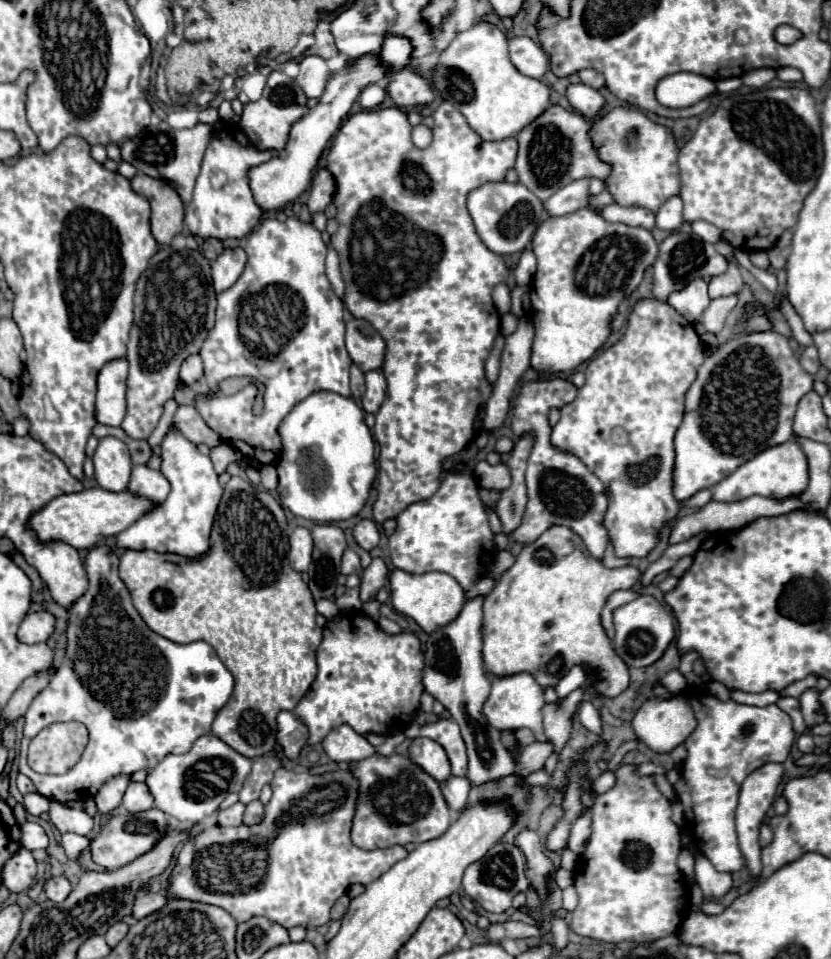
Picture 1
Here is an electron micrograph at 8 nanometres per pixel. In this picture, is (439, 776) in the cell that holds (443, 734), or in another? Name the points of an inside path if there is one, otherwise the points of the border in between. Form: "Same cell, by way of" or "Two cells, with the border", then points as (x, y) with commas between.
Two cells, with the border (412, 739), (426, 737), (434, 740), (434, 742), (438, 742), (448, 755), (451, 775)

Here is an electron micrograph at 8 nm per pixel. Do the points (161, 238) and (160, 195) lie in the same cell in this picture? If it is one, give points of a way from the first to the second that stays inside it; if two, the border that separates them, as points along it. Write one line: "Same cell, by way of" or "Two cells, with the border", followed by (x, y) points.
Same cell, by way of (160, 217)

